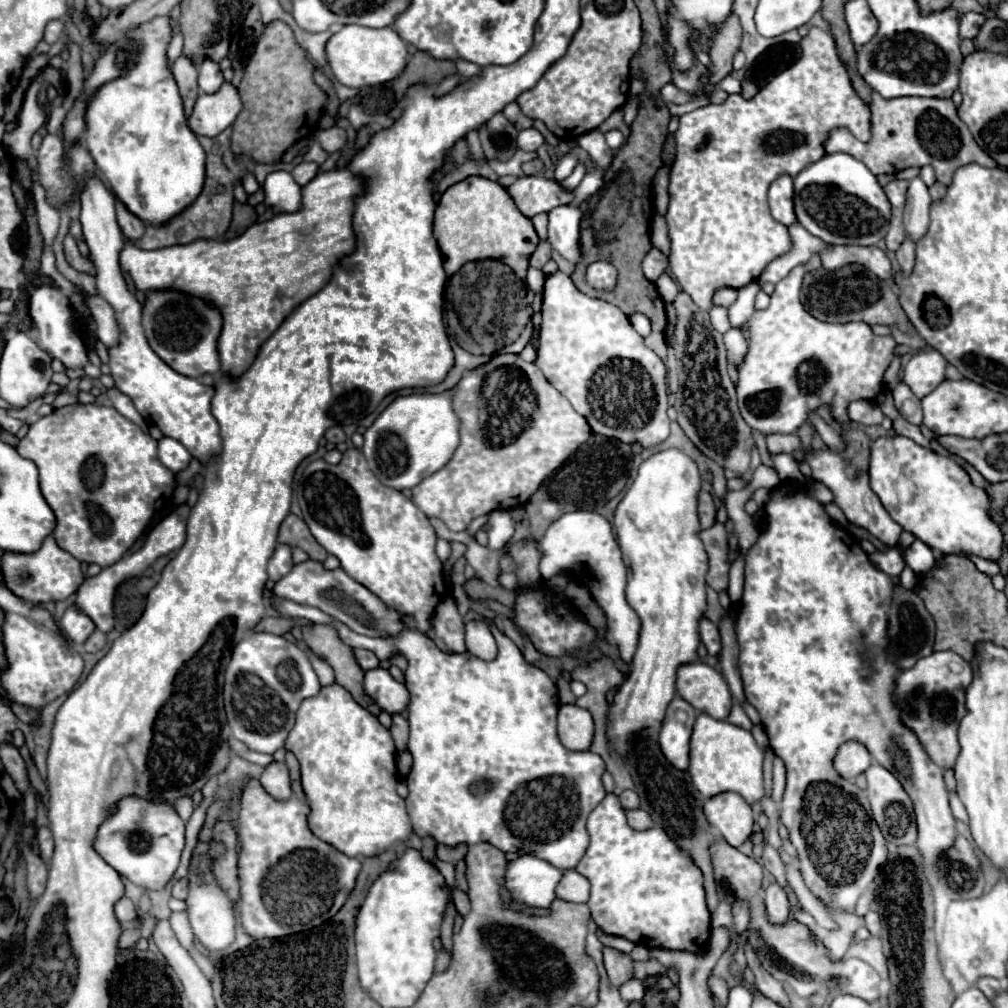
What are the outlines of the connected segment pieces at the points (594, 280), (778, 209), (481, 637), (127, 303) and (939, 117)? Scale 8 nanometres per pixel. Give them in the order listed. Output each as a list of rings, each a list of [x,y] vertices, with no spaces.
[[[592,262],[588,266],[588,284],[602,290],[612,290],[616,286],[616,268],[608,262]]]
[[[782,174],[778,180],[772,182],[768,190],[768,204],[772,218],[784,226],[796,224],[796,214],[794,214],[794,188],[792,188],[792,178]]]
[[[482,620],[466,622],[466,650],[482,660],[496,658],[496,640]]]
[[[94,176],[86,180],[86,188],[80,194],[80,222],[84,230],[86,244],[90,248],[90,260],[96,266],[96,286],[98,294],[114,308],[120,340],[118,346],[108,348],[110,354],[110,374],[118,390],[128,394],[136,406],[136,410],[144,416],[146,422],[156,424],[164,436],[170,436],[182,442],[194,458],[202,464],[208,462],[210,456],[218,454],[222,448],[222,440],[218,434],[218,422],[210,412],[210,400],[214,396],[212,386],[200,384],[196,378],[178,374],[172,370],[150,346],[142,330],[142,306],[136,296],[128,290],[126,280],[120,270],[120,252],[126,244],[126,238],[116,222],[116,200],[106,184]]]
[[[872,92],[872,138],[870,142],[860,142],[852,138],[846,128],[832,130],[826,150],[846,152],[860,162],[864,162],[872,174],[896,174],[910,166],[930,164],[936,170],[936,180],[950,184],[954,172],[966,164],[980,164],[994,168],[996,162],[974,142],[968,126],[958,118],[956,106],[950,98],[882,98],[878,92]]]

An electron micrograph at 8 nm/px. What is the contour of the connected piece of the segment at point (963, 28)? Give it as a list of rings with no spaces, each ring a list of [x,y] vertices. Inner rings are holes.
[[[968,12],[960,18],[960,40],[964,38],[974,38],[980,30],[980,26],[984,24],[984,16],[982,14],[976,14],[976,12]]]

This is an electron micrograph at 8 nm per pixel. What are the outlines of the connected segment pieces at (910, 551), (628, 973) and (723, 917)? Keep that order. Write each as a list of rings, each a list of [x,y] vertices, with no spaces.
[[[914,540],[912,546],[904,550],[904,560],[914,570],[916,576],[926,574],[936,564],[936,558],[934,558],[932,550],[920,540]]]
[[[604,948],[604,964],[614,986],[622,986],[632,978],[632,958],[628,954],[622,954],[614,948]]]
[[[724,900],[712,912],[712,928],[718,928],[718,926],[732,926],[732,908]]]

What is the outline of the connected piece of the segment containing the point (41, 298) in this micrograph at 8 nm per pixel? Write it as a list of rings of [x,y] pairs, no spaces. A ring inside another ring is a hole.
[[[38,286],[30,294],[30,316],[34,330],[38,334],[38,346],[46,350],[50,356],[58,358],[66,368],[84,368],[88,362],[88,354],[84,342],[74,328],[74,316],[68,304],[68,298],[54,286]]]

